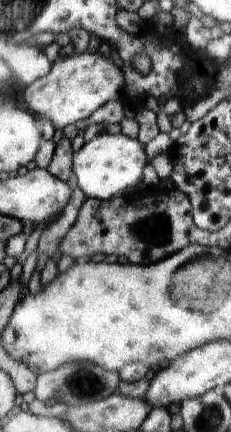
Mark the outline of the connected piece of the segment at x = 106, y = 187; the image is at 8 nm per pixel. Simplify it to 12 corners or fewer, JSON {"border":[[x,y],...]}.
{"border":[[99,134],[73,156],[85,197],[133,191],[147,156],[137,138]]}

